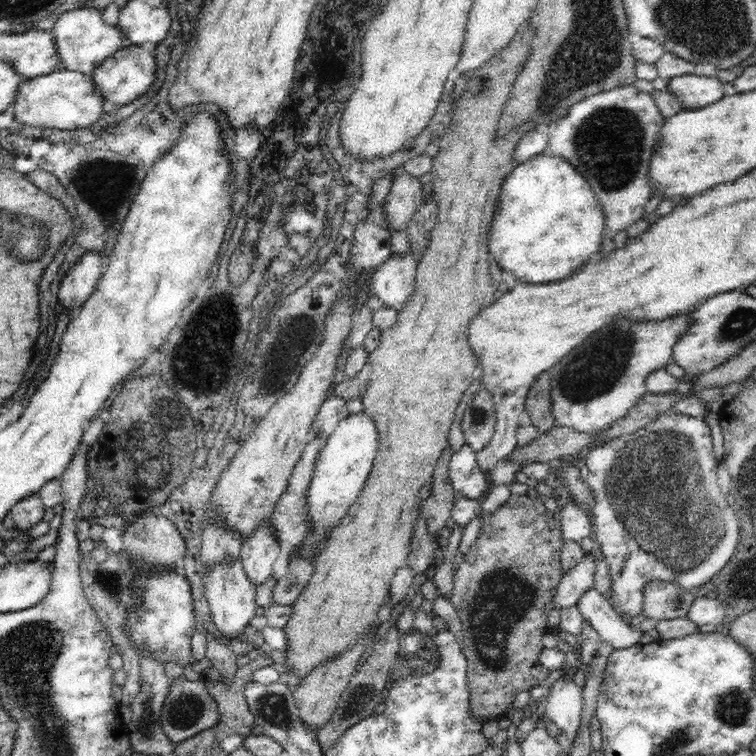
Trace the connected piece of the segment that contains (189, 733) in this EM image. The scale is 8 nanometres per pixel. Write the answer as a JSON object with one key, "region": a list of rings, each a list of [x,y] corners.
{"region":[[[185,676],[171,679],[171,685],[161,710],[160,724],[164,734],[174,744],[192,738],[202,730],[214,726],[218,721],[219,706],[204,682],[200,680],[190,682]]]}

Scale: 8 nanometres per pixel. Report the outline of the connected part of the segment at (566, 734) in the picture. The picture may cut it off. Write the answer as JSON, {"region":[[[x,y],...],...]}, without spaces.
{"region":[[[564,677],[558,678],[549,689],[544,702],[544,718],[552,720],[560,728],[560,736],[557,739],[560,752],[569,754],[580,724],[582,691],[573,679]]]}

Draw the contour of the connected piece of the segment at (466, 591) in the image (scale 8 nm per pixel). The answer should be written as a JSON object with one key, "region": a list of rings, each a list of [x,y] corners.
{"region":[[[532,494],[512,495],[503,506],[500,506],[494,513],[482,516],[482,526],[480,527],[479,537],[474,546],[465,554],[462,561],[456,565],[455,574],[453,576],[454,588],[452,590],[451,601],[462,623],[461,642],[462,651],[467,658],[467,679],[468,688],[470,690],[471,714],[479,715],[483,721],[487,721],[492,716],[505,716],[506,709],[513,704],[516,694],[522,690],[528,690],[533,686],[546,679],[550,671],[539,663],[539,654],[543,650],[543,639],[550,628],[548,626],[548,613],[552,610],[552,599],[556,594],[557,586],[560,579],[564,576],[563,566],[561,565],[561,554],[564,546],[563,536],[561,535],[561,522],[554,519],[549,511],[545,508],[545,504],[538,500]]]}

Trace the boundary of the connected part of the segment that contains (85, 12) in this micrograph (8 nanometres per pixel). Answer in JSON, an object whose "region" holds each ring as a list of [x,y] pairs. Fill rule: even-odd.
{"region":[[[78,7],[63,12],[51,27],[56,41],[57,69],[78,71],[91,75],[106,58],[119,51],[127,43],[124,33],[117,26],[108,26],[102,20],[102,12],[94,7]]]}

